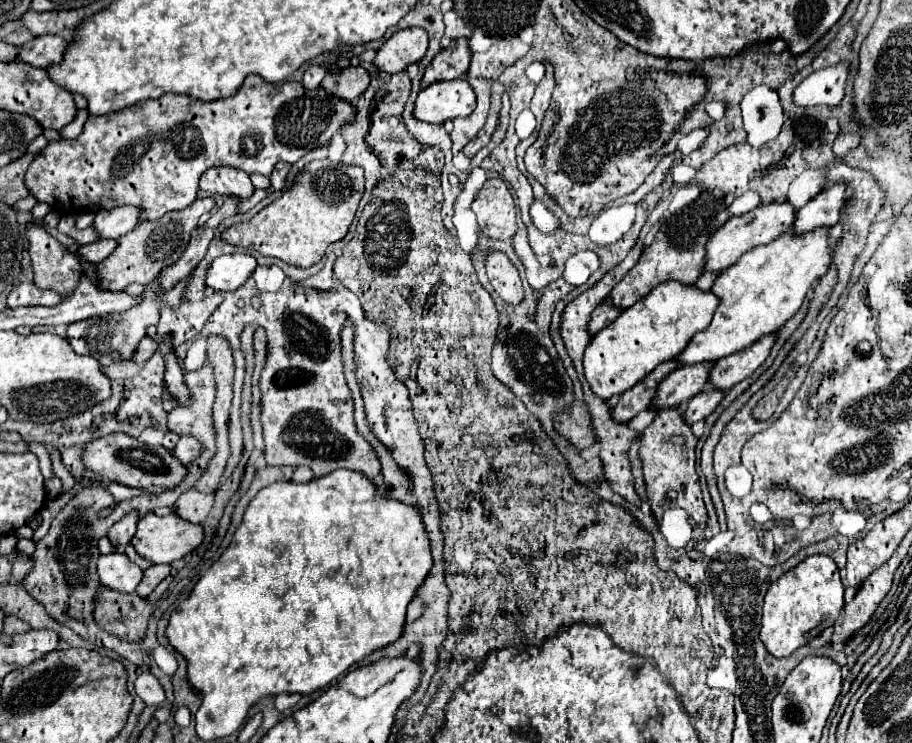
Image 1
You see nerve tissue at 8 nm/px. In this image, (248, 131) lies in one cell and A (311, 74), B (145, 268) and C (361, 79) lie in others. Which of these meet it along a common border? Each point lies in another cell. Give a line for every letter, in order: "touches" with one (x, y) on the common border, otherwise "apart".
A: touches (308, 87)
B: touches (169, 211)
C: touches (336, 96)

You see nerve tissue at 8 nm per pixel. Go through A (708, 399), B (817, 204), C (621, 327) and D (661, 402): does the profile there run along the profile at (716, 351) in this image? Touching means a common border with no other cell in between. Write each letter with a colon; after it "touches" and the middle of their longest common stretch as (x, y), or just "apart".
A: apart
B: touches (809, 231)
C: touches (706, 327)
D: touches (695, 364)

